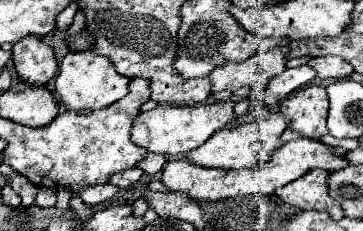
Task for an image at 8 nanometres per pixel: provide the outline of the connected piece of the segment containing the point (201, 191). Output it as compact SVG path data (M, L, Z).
M299 138L283 144L267 164L257 164L255 168L239 168L239 170L223 170L223 168L203 168L197 166L189 160L173 160L167 162L163 168L161 182L173 190L173 192L183 192L193 200L223 200L223 198L237 198L237 196L249 196L249 194L261 194L269 196L277 188L285 186L287 182L293 182L295 178L307 174L313 168L323 168L323 170L341 170L347 166L345 158L333 156L331 146L321 144L319 140L311 138Z

